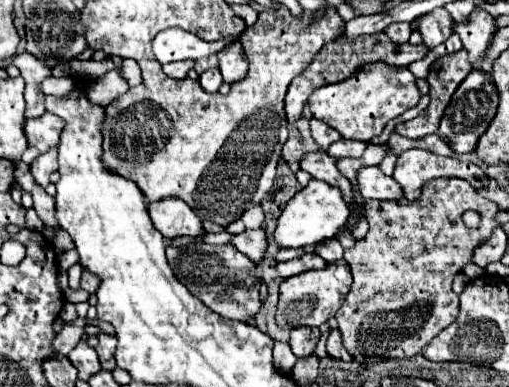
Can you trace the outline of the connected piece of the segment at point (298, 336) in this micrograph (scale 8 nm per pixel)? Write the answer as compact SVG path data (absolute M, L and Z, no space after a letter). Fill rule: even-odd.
M311 327L291 329L289 345L291 345L291 349L297 357L305 357L305 355L311 355L315 351L315 345L317 345L319 337L313 337L313 333L317 333L317 329L311 329Z

